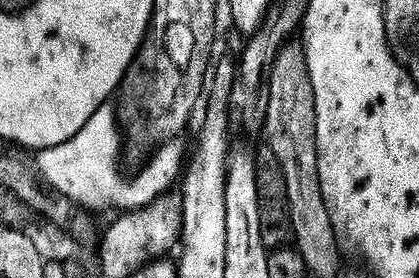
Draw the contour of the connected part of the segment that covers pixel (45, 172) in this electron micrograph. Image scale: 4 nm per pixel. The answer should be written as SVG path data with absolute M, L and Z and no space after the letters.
M102 103L73 135L63 143L36 150L35 169L45 184L57 189L70 202L81 205L121 205L130 201L133 207L148 206L156 200L157 191L168 183L177 157L177 141L169 139L156 150L153 162L138 177L124 177L117 166L119 126L112 104Z

